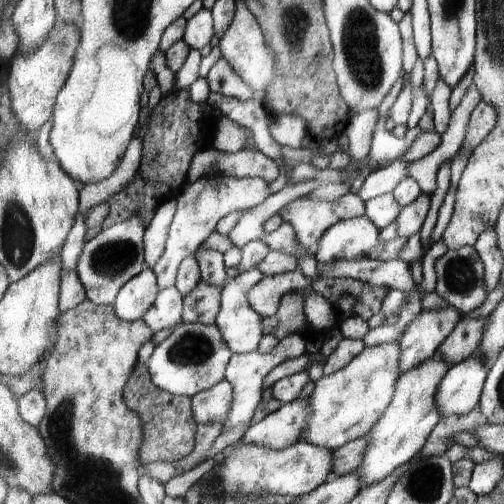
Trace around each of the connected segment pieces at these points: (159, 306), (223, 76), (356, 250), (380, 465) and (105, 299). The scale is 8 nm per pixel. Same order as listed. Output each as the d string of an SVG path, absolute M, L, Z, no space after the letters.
M170 287L159 292L154 306L144 315L144 320L160 332L164 328L175 328L184 320L185 296L176 287Z
M226 58L220 59L220 62L212 68L207 80L212 90L220 94L227 94L242 100L257 96L234 72L232 63Z
M366 215L341 220L333 224L326 232L323 232L315 257L320 265L331 265L339 260L372 259L375 261L391 261L398 259L408 239L406 237L396 237L390 242L383 243L379 239L379 231Z
M436 351L430 358L427 358L421 365L416 366L415 369L404 373L403 375L399 376L398 385L395 387L395 396L391 400L390 406L388 406L386 410L386 414L382 416L378 423L375 424L374 427L371 428L371 441L366 449L366 454L362 464L358 470L361 472L363 478L363 486L368 485L371 486L372 483L382 482L382 480L386 479L388 475L394 474L398 468L412 462L412 460L418 456L418 454L422 451L422 448L427 444L427 439L430 438L431 432L434 430L436 426L438 426L440 419L443 418L443 413L439 409L437 404L437 396L439 394L439 384L442 383L443 378L446 376L447 372L451 370L451 366L455 365L456 361L453 364L450 364L448 360L446 360L438 351Z
M140 215L126 222L103 229L86 245L79 267L90 299L99 305L114 305L120 291L135 279L147 266L145 236L148 224Z

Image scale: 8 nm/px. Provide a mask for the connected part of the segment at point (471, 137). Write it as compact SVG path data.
M482 99L473 108L462 147L470 147L474 150L494 128L497 120L498 115L494 105Z

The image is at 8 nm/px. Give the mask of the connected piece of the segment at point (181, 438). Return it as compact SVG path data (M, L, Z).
M139 362L136 367L125 396L128 406L143 420L143 446L139 450L140 468L144 469L150 463L160 461L178 463L195 451L199 430L190 432L190 428L184 426L188 422L188 414L194 414L192 398L161 389L154 382L149 365L143 362Z

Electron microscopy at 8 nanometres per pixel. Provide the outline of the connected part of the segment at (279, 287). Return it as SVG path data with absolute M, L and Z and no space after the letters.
M298 268L281 275L263 276L250 290L248 300L261 317L271 317L278 310L284 294L299 292L304 295L310 288L310 280Z

